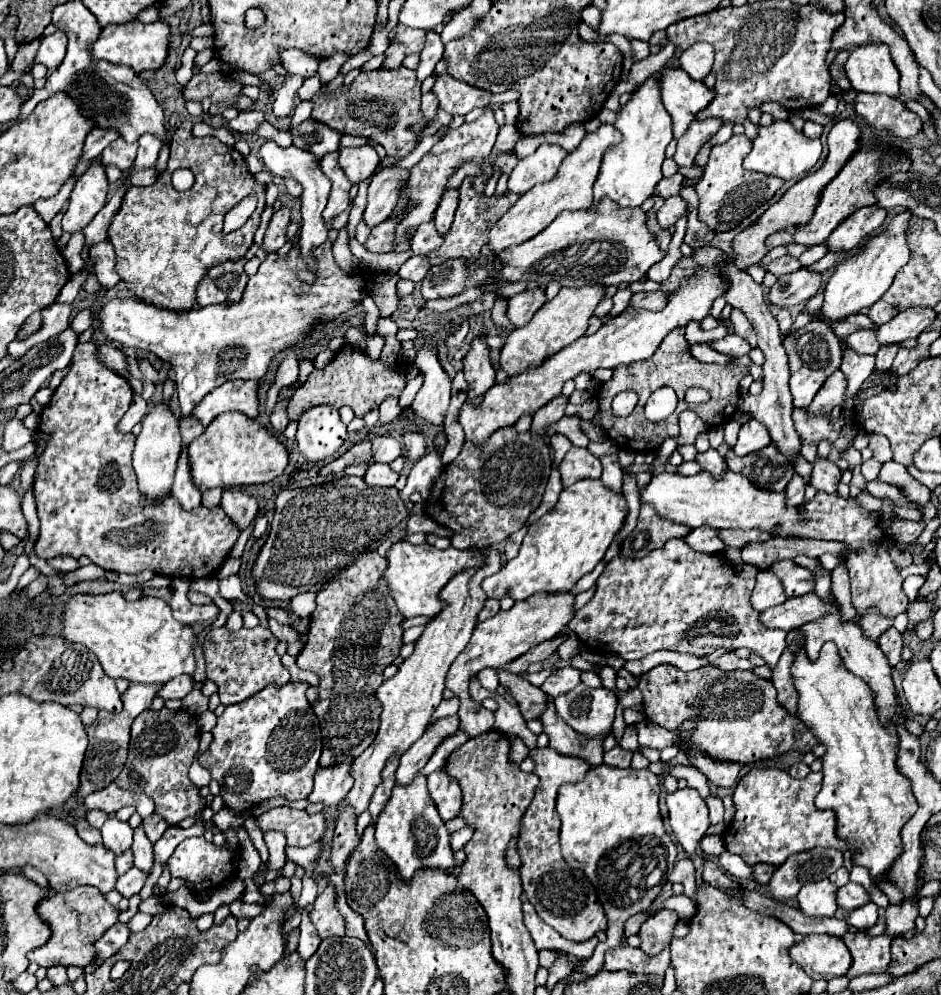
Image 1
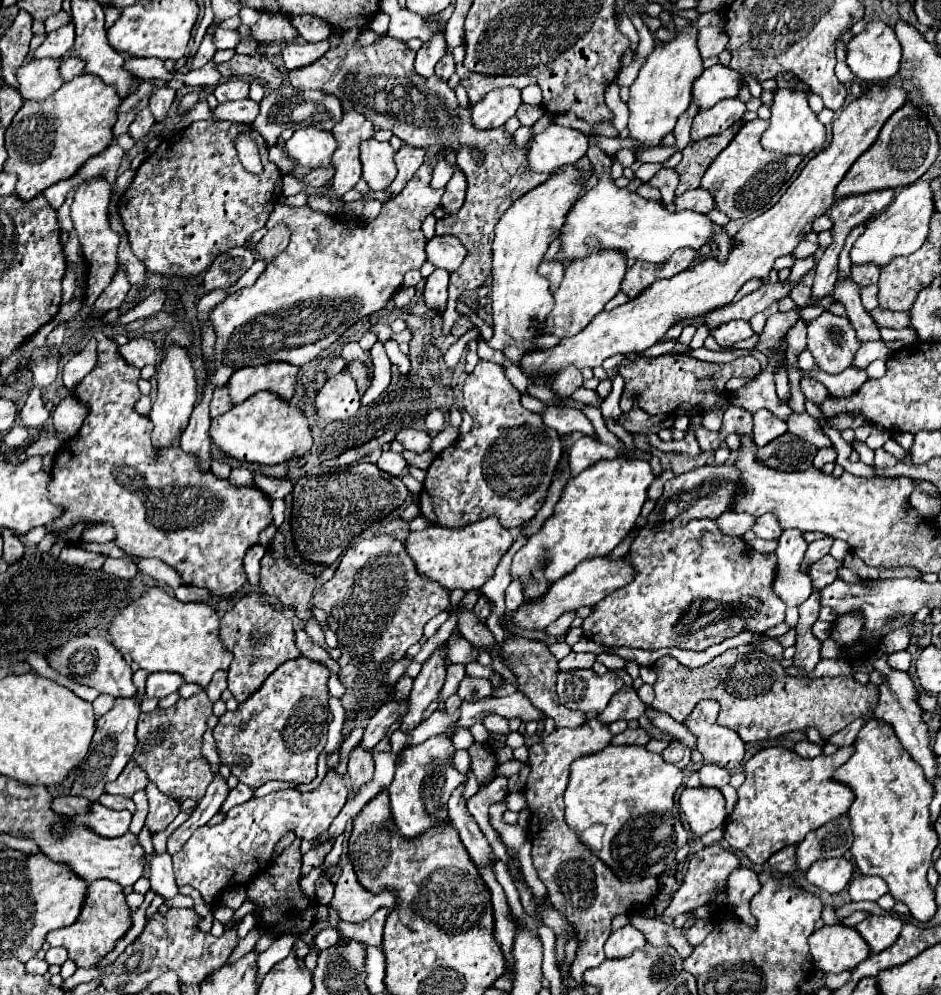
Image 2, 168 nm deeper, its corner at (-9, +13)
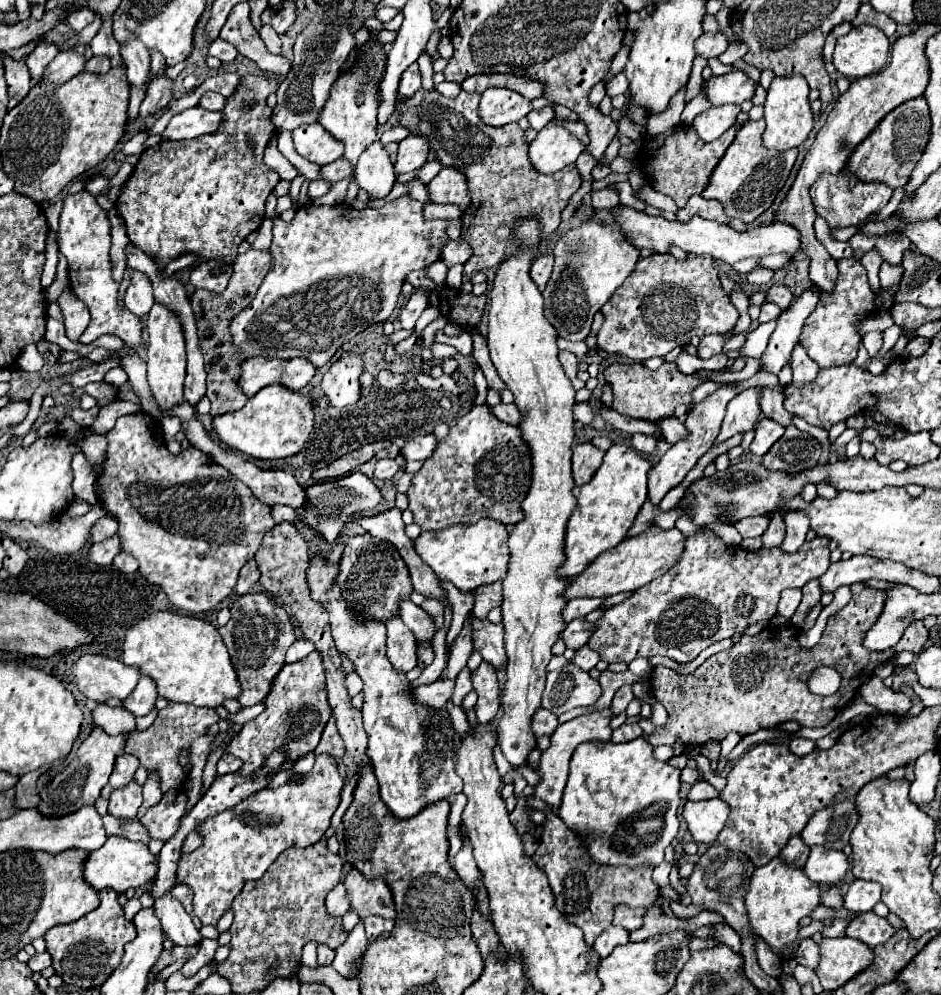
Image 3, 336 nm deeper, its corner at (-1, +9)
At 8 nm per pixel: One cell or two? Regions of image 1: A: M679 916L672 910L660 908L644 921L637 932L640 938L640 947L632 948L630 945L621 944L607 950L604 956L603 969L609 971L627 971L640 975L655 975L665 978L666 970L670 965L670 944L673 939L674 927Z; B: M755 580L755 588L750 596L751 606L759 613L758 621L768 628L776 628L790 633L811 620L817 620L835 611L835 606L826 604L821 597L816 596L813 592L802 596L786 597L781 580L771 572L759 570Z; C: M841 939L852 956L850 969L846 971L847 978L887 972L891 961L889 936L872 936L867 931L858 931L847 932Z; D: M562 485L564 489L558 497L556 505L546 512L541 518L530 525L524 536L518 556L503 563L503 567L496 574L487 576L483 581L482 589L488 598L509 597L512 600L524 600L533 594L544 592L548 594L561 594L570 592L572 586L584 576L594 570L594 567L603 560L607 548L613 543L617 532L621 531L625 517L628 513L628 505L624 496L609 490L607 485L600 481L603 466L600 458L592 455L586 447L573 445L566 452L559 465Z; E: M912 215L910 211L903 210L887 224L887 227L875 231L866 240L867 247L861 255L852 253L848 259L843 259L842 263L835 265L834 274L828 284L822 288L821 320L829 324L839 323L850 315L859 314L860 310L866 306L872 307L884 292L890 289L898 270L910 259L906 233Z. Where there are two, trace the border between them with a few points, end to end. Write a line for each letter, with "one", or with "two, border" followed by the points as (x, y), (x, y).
A: two, border (640, 947), (649, 955), (656, 955), (668, 947)
B: two, border (787, 597), (783, 602), (776, 606), (768, 607), (759, 613)
C: one
D: two, border (599, 479), (582, 478), (564, 487)
E: one

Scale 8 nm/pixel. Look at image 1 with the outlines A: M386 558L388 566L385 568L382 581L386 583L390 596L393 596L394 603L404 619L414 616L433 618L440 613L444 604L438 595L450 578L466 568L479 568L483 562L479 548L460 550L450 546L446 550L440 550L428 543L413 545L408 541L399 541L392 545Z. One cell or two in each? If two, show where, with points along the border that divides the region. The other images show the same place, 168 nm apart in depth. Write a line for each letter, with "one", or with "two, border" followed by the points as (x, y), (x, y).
A: one

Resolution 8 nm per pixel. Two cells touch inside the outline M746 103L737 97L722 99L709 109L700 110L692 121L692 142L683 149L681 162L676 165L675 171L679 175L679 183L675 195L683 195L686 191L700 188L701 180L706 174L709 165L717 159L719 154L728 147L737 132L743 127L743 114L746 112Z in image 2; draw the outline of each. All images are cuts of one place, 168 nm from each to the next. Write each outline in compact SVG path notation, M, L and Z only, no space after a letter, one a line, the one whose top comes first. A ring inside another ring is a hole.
M737 97L722 99L709 109L700 110L692 121L692 142L715 136L732 127L746 112L746 103Z
M742 120L736 121L732 127L722 131L722 133L698 139L698 142L691 142L683 149L683 159L675 167L675 171L679 175L679 183L675 191L676 196L700 188L701 180L709 165L717 159L725 147L728 147L743 125Z

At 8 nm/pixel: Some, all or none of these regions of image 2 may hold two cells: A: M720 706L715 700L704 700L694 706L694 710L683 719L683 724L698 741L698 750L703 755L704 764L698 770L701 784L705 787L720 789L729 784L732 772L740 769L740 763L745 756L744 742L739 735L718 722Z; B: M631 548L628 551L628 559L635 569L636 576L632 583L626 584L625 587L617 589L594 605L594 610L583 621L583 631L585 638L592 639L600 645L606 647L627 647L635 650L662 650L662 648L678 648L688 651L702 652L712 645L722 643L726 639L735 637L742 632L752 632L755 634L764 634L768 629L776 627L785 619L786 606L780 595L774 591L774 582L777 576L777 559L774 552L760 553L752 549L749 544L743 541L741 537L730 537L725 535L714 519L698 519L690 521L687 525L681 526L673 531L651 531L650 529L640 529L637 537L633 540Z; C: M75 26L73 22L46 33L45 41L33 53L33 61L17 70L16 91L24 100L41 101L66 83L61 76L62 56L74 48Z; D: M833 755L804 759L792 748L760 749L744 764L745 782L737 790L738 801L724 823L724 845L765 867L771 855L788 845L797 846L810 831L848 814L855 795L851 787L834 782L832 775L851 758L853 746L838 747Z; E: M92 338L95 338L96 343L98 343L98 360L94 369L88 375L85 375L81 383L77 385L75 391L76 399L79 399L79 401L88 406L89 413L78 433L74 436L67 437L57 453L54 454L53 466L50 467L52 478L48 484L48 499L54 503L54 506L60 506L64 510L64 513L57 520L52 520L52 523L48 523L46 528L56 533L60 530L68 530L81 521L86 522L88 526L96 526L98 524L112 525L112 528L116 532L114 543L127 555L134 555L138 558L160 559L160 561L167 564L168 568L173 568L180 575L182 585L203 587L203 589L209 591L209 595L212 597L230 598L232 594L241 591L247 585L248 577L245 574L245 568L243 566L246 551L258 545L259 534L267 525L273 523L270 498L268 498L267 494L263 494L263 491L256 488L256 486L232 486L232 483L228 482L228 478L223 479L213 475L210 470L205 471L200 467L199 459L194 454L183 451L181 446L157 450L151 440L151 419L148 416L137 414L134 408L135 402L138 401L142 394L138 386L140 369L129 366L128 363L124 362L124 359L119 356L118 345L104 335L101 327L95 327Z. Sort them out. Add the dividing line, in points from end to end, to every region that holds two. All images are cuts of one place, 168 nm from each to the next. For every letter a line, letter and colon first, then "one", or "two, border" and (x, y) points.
A: two, border (705, 762), (708, 761), (732, 771)
B: one
C: two, border (61, 58), (44, 57), (33, 59)
D: one
E: one

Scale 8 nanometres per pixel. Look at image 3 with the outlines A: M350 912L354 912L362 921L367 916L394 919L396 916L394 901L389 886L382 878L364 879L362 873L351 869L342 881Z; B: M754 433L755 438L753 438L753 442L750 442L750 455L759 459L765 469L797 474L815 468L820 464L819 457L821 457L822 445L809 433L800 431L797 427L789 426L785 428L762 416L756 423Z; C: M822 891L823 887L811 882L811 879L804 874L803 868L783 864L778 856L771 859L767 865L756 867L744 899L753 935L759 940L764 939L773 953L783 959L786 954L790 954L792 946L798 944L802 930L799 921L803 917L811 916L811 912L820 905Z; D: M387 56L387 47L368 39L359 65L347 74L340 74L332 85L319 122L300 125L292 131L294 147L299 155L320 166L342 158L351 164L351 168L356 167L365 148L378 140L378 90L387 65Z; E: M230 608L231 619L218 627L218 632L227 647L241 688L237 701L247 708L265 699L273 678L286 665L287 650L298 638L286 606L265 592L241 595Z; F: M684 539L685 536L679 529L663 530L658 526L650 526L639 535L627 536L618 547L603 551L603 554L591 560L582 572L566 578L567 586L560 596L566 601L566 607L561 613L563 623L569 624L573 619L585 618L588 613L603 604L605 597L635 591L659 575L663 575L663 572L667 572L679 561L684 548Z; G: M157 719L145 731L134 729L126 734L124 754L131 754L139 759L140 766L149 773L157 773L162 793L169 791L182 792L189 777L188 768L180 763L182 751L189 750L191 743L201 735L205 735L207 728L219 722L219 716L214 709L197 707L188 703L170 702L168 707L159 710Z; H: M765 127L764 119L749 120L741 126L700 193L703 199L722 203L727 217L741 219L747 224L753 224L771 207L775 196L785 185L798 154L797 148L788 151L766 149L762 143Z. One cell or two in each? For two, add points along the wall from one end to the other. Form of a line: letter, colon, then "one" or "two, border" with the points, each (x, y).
A: one
B: two, border (786, 428), (782, 435), (759, 459)
C: one
D: two, border (318, 123), (343, 146), (342, 157)
E: one
F: two, border (603, 598), (575, 597), (566, 602)
G: one
H: one

